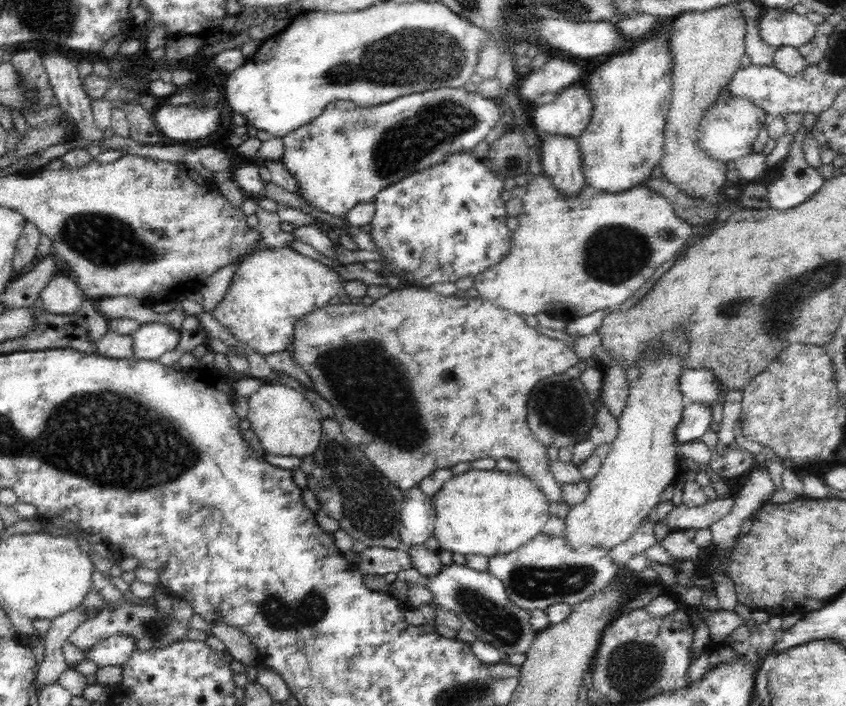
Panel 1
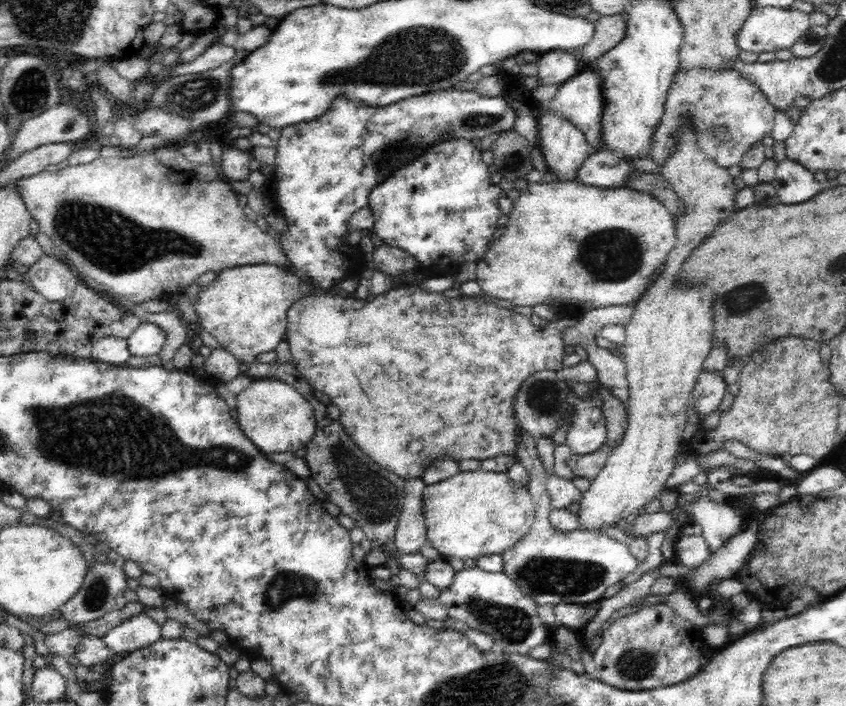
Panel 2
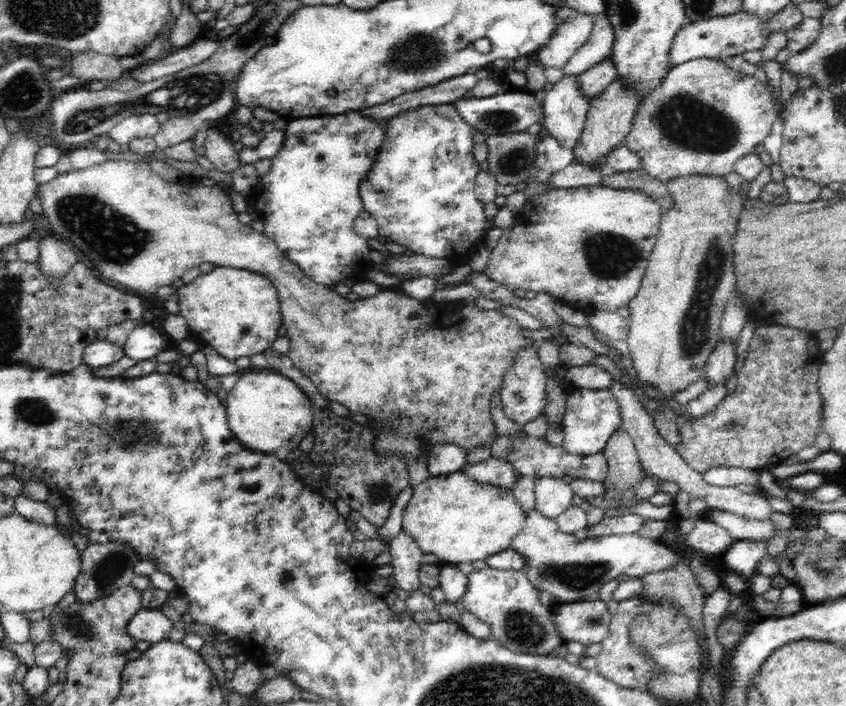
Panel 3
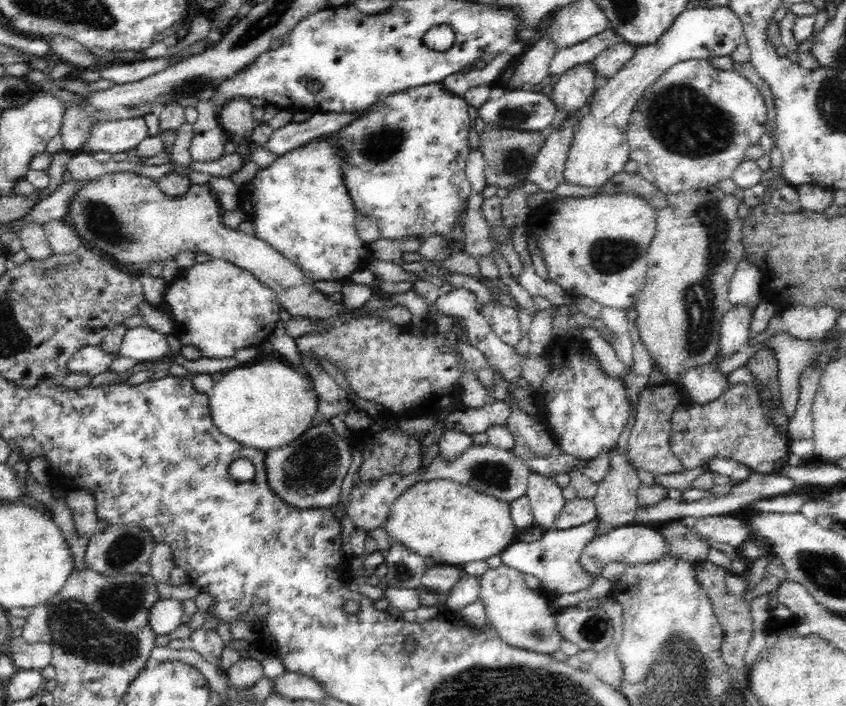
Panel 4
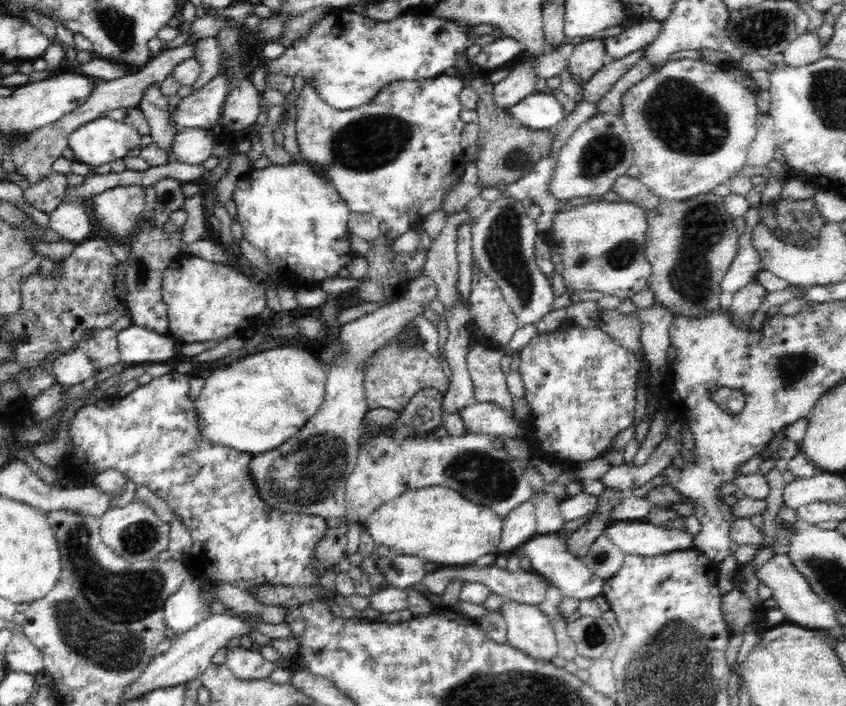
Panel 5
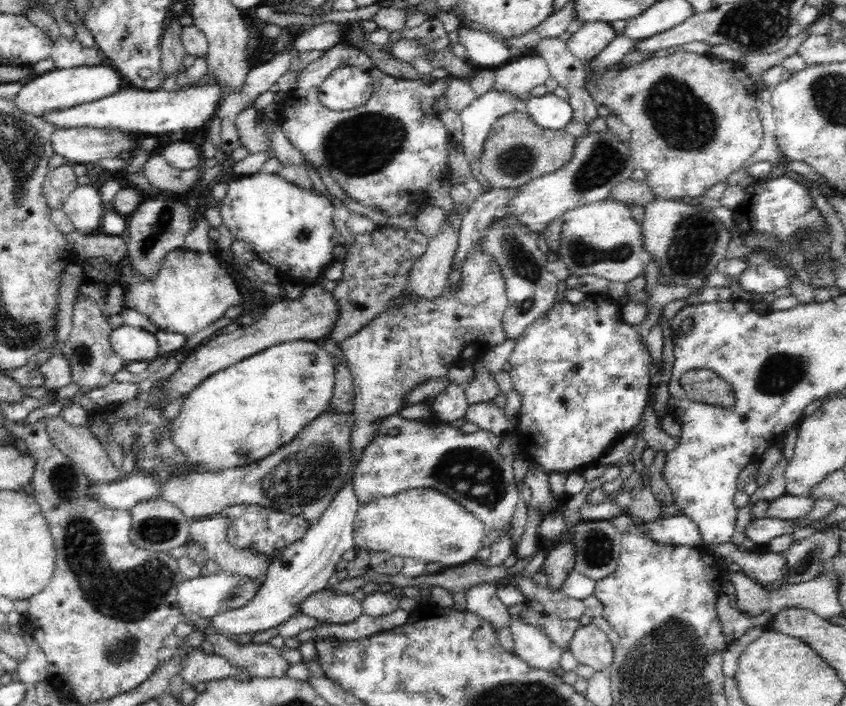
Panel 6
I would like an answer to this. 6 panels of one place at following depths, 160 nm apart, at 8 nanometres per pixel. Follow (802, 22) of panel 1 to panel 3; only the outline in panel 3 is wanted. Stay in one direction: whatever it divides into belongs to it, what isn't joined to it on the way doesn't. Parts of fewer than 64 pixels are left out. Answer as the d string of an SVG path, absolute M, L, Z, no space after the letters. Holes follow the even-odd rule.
M793 2L773 14L765 22L756 13L746 13L742 10L736 14L726 14L716 18L702 18L696 22L684 24L670 46L670 63L676 67L684 62L695 59L710 58L723 61L730 56L742 55L748 50L762 50L774 30L783 30L785 33L802 22L802 11Z

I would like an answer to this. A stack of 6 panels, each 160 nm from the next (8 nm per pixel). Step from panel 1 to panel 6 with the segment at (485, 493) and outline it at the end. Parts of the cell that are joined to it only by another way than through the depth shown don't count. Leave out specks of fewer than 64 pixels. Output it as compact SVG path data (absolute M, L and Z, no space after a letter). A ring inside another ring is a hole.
M412 489L360 504L354 522L354 541L358 547L368 551L384 551L392 556L415 558L424 563L440 562L447 568L477 560L478 550L488 546L485 544L486 528L474 514L446 494L436 489Z

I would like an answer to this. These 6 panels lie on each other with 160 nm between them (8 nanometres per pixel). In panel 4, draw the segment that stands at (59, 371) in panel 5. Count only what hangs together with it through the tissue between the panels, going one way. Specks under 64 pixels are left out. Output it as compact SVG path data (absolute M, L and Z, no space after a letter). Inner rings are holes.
M102 345L82 347L68 362L68 370L72 373L96 376L110 368L118 353L106 353Z

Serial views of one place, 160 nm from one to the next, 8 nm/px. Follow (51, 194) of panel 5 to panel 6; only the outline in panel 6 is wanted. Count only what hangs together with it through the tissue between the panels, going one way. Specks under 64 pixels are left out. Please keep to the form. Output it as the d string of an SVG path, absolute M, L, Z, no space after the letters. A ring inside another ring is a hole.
M70 162L52 168L48 173L43 182L43 195L51 210L62 208L69 194L78 186L77 177Z

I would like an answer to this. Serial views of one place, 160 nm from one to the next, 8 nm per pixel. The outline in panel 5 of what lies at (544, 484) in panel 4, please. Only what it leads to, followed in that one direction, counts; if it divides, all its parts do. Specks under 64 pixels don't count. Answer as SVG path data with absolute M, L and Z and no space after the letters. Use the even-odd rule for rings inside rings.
M534 493L531 496L536 513L536 532L540 534L552 534L562 528L563 518L559 510L562 499L552 493Z

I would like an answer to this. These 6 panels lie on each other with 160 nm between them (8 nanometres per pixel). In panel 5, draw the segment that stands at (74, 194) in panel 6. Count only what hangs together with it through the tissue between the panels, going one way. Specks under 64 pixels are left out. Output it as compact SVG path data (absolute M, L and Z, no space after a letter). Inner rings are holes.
M70 200L61 202L49 213L49 228L61 236L61 240L68 240L74 244L86 241L92 232L92 222L86 212L84 200Z

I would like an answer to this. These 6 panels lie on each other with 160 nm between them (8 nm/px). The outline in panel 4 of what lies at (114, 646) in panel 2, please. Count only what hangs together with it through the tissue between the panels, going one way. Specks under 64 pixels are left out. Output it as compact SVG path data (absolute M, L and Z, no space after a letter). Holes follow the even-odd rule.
M158 599L149 610L149 625L156 636L174 632L186 621L182 602L177 599Z

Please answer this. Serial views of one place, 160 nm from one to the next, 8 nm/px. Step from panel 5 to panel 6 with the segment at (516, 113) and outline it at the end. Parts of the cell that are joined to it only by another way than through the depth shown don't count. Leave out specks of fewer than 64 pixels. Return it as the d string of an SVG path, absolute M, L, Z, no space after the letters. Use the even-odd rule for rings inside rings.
M554 93L543 96L530 97L526 110L530 118L548 130L560 130L573 120L573 110L569 102Z

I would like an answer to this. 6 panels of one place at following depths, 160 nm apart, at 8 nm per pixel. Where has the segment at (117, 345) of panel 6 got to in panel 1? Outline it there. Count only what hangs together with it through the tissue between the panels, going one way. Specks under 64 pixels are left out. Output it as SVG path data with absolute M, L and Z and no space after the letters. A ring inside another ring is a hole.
M148 322L141 325L131 336L132 358L148 361L157 361L162 354L174 350L182 341L181 330L176 330L162 322Z

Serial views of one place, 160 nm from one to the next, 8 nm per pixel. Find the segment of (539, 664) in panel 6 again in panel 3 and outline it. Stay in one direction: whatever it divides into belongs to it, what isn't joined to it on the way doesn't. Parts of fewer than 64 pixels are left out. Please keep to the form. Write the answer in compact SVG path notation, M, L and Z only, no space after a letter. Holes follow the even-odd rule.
M487 567L467 574L466 590L458 601L462 610L467 610L478 620L489 624L492 638L506 648L520 654L548 655L552 650L560 647L564 640L552 619L554 607L542 605L538 594L523 570L500 570Z

